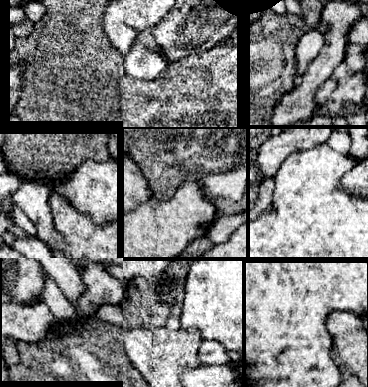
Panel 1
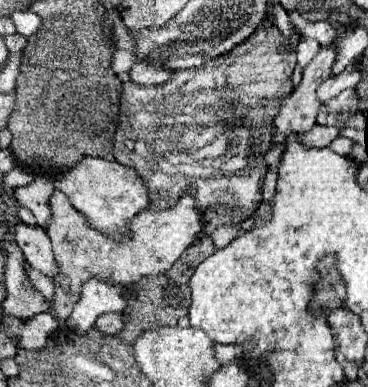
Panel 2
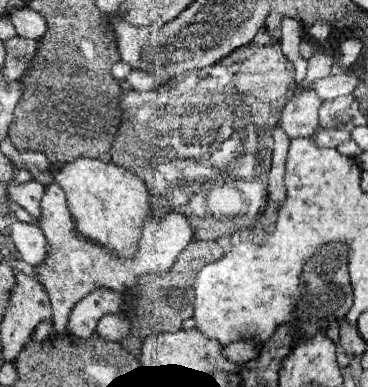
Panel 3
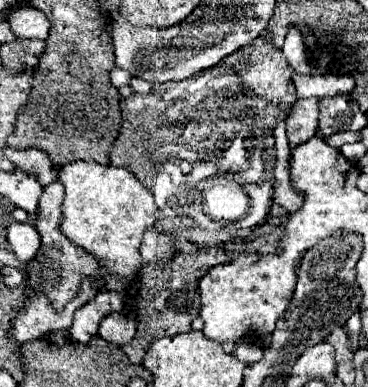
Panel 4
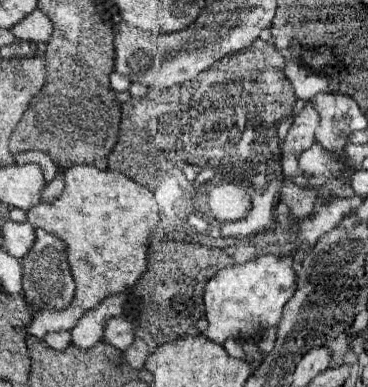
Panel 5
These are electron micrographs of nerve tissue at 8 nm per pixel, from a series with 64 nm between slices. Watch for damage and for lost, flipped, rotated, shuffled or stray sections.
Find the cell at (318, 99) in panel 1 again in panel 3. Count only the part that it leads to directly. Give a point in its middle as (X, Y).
(334, 86)

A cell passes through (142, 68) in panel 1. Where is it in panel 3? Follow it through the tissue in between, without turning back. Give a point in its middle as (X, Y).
(140, 80)

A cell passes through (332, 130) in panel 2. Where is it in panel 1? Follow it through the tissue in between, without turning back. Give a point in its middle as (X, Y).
(278, 148)

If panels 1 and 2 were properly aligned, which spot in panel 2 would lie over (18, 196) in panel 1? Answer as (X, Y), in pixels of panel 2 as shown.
(24, 192)

